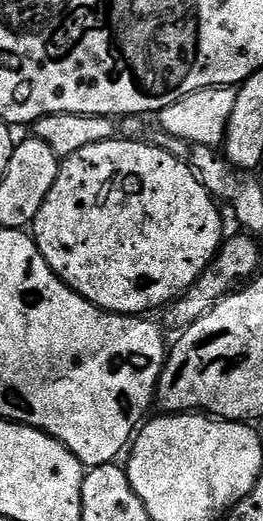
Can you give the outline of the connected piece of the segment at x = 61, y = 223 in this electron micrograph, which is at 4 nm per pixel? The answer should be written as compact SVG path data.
M116 136L110 142L89 144L89 148L81 148L81 152L73 152L73 156L62 159L57 180L53 188L49 188L49 196L45 196L45 204L33 223L33 237L49 268L53 268L58 278L72 286L85 300L111 314L143 316L151 312L147 310L155 310L166 302L171 304L182 298L188 290L196 286L204 272L211 269L215 259L219 257L219 251L225 245L223 214L218 205L220 203L200 184L197 176L193 176L190 165L184 159L175 158L160 146L152 146L150 141L128 140L126 137Z

